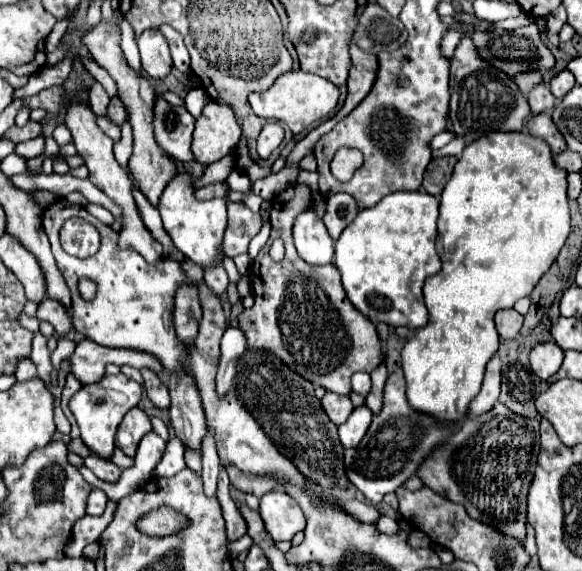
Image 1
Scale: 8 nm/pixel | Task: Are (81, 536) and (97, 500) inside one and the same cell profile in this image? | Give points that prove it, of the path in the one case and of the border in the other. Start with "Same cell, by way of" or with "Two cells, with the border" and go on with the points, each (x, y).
Two cells, with the border (86, 515), (103, 515), (104, 511), (106, 510), (107, 504), (109, 503), (109, 500)

